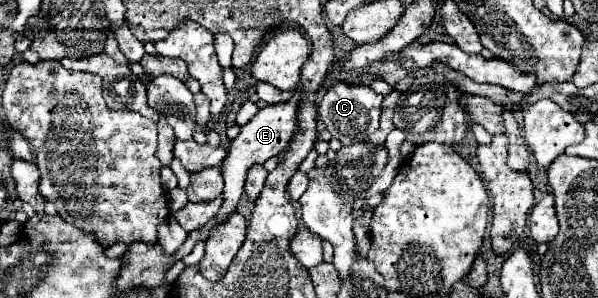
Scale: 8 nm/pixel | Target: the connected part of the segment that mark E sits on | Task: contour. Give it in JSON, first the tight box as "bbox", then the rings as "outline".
{"bbox":[215,92,301,224],"outline":[[[295,92],[295,96],[287,104],[273,104],[273,106],[261,108],[245,126],[241,126],[239,136],[231,142],[229,156],[223,162],[223,178],[225,178],[223,204],[221,204],[221,208],[219,208],[217,216],[215,216],[215,224],[223,224],[237,210],[249,168],[255,166],[255,164],[265,164],[269,158],[279,156],[289,146],[291,136],[293,136],[295,126],[297,126],[299,96],[301,96],[301,92]]]}

